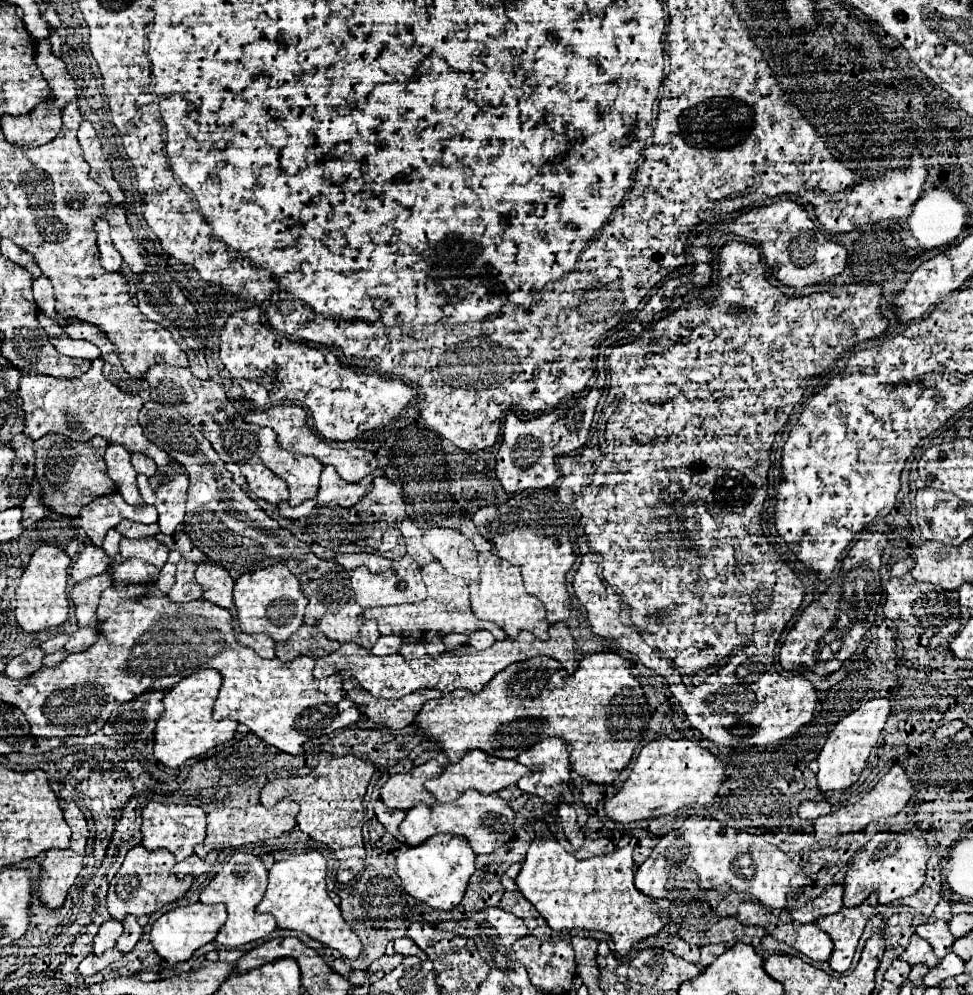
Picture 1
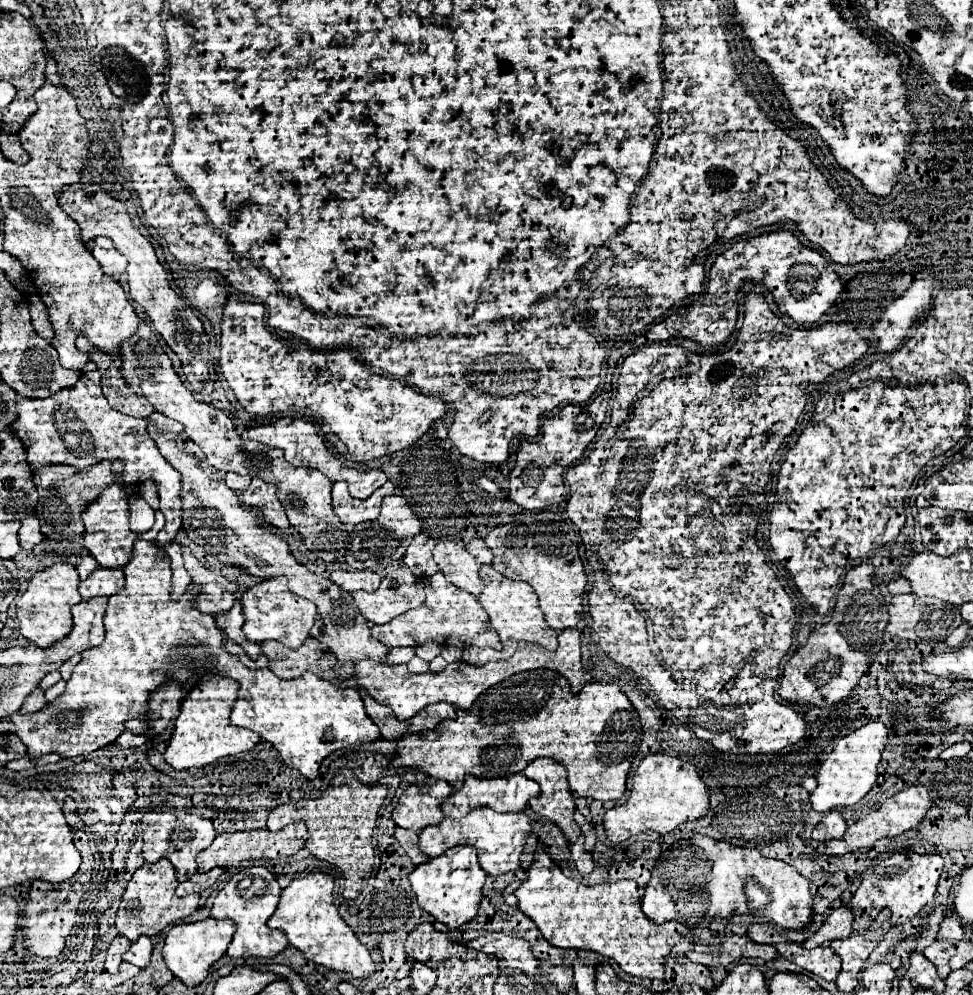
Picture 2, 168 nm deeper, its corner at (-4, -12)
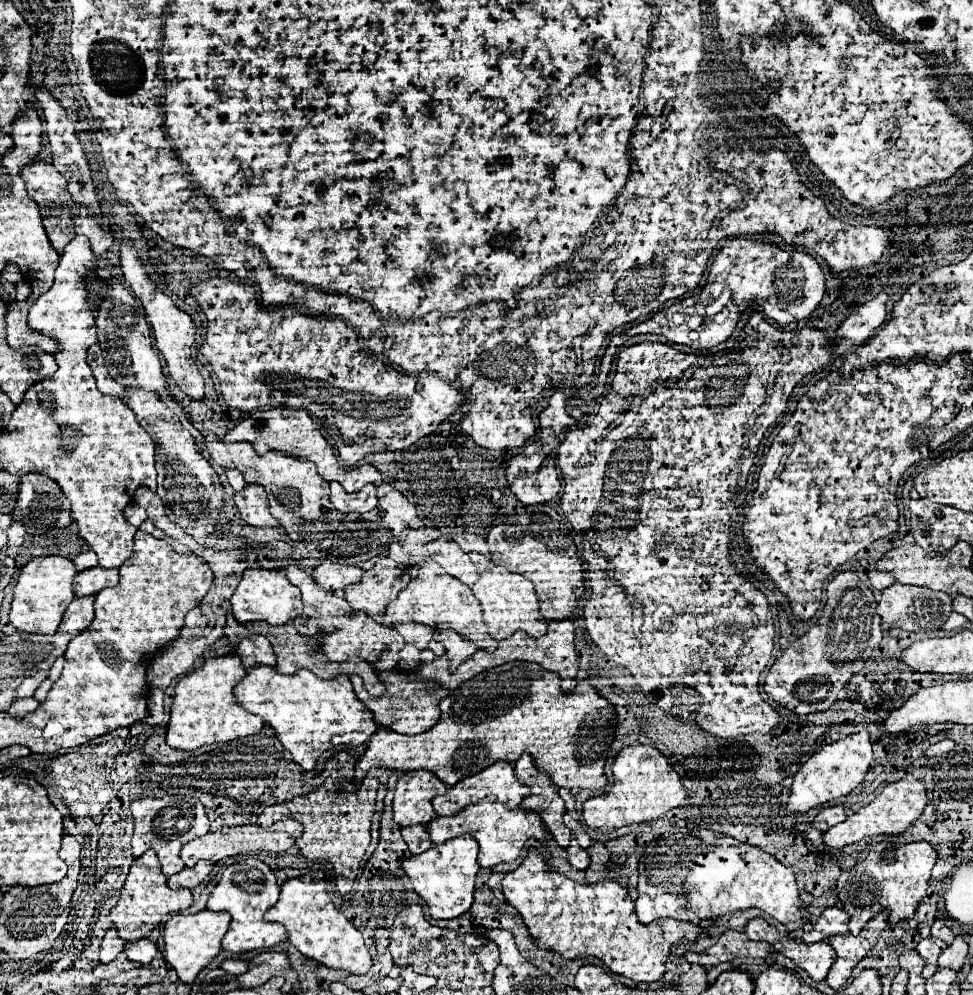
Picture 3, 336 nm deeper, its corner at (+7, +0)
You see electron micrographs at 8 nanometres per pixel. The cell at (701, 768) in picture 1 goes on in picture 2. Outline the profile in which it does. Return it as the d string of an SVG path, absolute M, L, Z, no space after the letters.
M650 754L646 756L636 772L630 790L630 798L612 810L608 810L602 818L606 836L612 844L620 844L630 836L636 836L646 830L654 830L658 834L668 834L682 822L692 822L704 816L710 808L708 788L698 776L696 768L690 762L680 758L672 758L668 754Z

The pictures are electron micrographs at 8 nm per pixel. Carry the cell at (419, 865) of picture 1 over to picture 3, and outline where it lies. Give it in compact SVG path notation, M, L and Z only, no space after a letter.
M461 834L447 840L445 844L431 846L427 852L403 860L403 870L409 876L413 890L427 902L433 918L457 918L465 914L473 904L473 882L479 872L477 844L471 836Z

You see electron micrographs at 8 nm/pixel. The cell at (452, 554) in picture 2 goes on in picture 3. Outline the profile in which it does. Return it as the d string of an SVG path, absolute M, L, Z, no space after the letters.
M433 540L427 544L429 556L441 564L445 568L447 574L455 576L457 580L465 582L465 584L473 584L477 580L477 570L473 566L473 562L469 560L469 556L459 548L457 542L453 540Z

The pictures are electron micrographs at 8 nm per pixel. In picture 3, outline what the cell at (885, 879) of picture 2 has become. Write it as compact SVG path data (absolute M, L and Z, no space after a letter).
M911 842L911 844L889 844L883 850L877 850L867 860L859 862L851 868L851 876L839 892L841 906L849 914L849 932L859 934L863 924L879 914L881 910L889 910L889 922L897 924L899 920L911 918L917 910L917 904L925 896L931 868L937 862L937 852L929 842Z

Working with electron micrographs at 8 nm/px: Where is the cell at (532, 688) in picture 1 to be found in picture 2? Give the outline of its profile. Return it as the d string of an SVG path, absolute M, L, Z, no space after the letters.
M530 670L518 672L502 684L488 688L468 710L458 710L454 720L444 720L436 730L424 734L406 734L396 746L396 756L390 760L392 768L414 768L434 778L446 780L456 790L464 784L464 776L472 774L476 778L502 778L506 774L522 772L532 760L548 756L560 762L568 772L570 790L576 796L594 800L618 800L626 790L626 768L630 768L634 756L638 754L638 744L642 740L642 726L636 710L632 708L626 694L618 684L590 682L582 692L572 694L568 680L554 670Z

